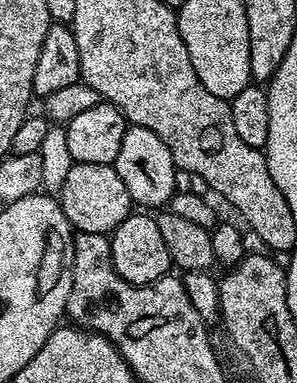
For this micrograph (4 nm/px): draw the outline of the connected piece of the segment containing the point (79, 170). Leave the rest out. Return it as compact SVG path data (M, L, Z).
M73 164L59 192L59 200L63 215L67 215L70 225L77 233L112 234L119 223L123 223L123 219L127 219L135 209L135 202L127 187L123 187L123 179L119 179L113 165Z

